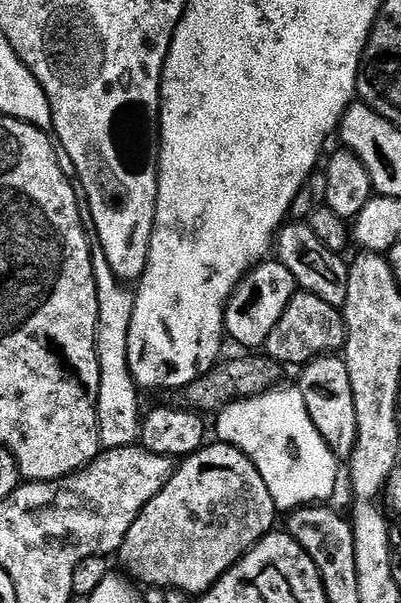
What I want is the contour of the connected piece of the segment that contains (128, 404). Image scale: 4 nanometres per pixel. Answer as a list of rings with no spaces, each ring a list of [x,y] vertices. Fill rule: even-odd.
[[[97,239],[91,240],[90,254],[94,264],[94,278],[98,284],[98,362],[100,363],[100,387],[98,388],[98,424],[101,429],[100,441],[103,446],[124,446],[135,444],[140,437],[140,412],[138,413],[138,393],[140,387],[134,382],[134,376],[128,363],[128,331],[132,323],[135,294],[125,289],[118,274],[108,267],[108,255],[100,247]]]

